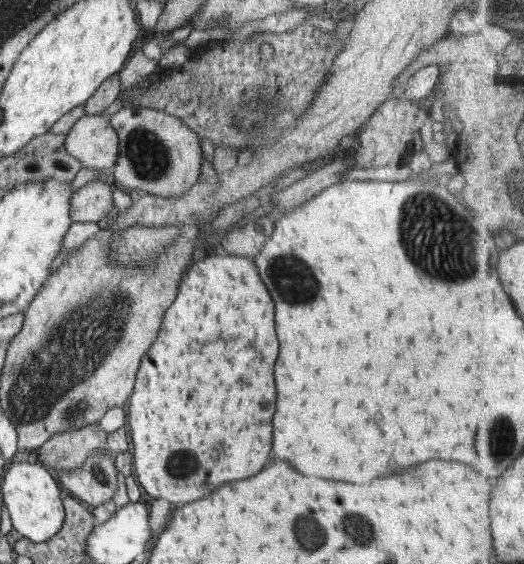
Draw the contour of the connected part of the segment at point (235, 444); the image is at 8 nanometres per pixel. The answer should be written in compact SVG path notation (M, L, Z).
M224 253L193 261L184 272L176 300L164 314L156 342L150 346L148 354L144 356L144 360L140 364L134 394L130 396L130 406L128 406L128 426L130 426L132 448L134 448L134 472L138 476L140 486L155 499L166 498L168 502L177 506L190 503L196 498L208 496L208 492L214 492L216 488L220 488L222 482L254 476L256 472L260 472L264 468L264 464L268 460L268 454L272 448L272 414L276 408L276 390L274 390L272 370L274 370L274 362L278 356L278 338L274 332L274 302L272 302L264 282L260 280L254 264L256 262L250 257Z

